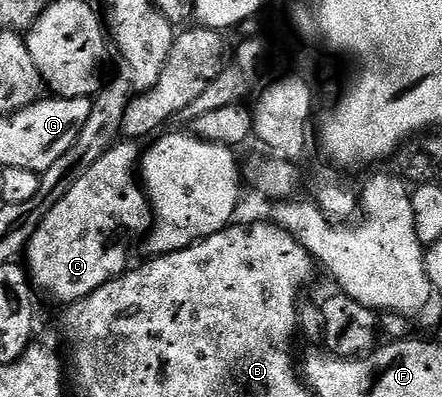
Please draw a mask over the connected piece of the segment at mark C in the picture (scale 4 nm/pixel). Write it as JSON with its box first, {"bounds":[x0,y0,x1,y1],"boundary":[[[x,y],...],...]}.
{"bounds":[24,141,152,305],"boundary":[[[118,141],[109,147],[105,155],[56,201],[52,213],[44,217],[44,221],[32,233],[24,252],[25,270],[35,288],[38,287],[46,295],[51,295],[61,305],[69,305],[88,297],[88,293],[96,293],[119,275],[125,275],[130,263],[130,250],[134,242],[143,233],[149,232],[152,226],[152,208],[150,199],[146,196],[144,187],[136,172],[139,170],[140,148],[134,141]]]}

